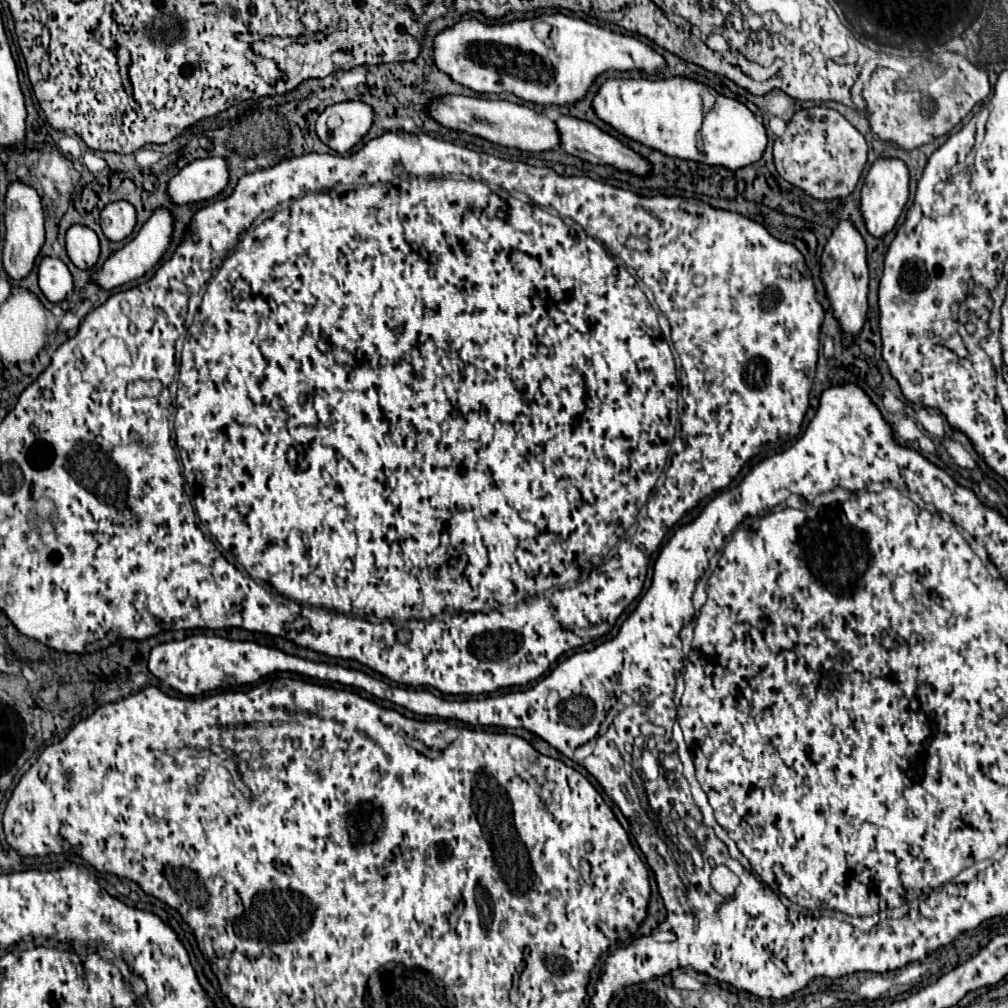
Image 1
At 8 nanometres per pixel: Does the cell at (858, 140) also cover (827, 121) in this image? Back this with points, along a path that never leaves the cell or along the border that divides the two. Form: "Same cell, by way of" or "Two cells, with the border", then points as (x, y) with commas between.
Same cell, by way of (842, 128)

